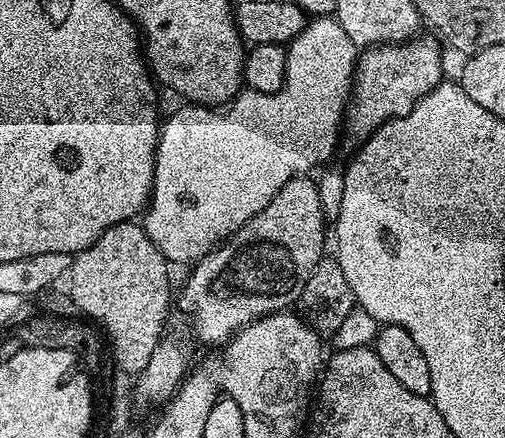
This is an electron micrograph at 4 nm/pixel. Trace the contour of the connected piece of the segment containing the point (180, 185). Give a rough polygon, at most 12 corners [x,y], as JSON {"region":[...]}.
{"region":[[316,17],[282,89],[163,120],[142,226],[195,264],[342,135],[356,43]]}

